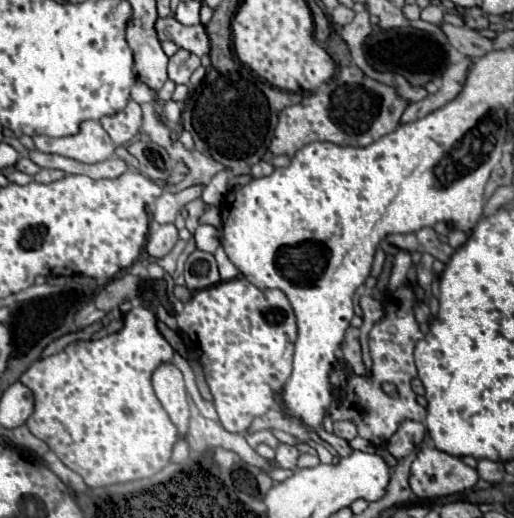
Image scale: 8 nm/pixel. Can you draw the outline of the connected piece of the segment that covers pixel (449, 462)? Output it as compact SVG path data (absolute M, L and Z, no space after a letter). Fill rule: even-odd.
M422 447L410 469L410 487L420 499L446 497L474 487L476 469L434 447Z

